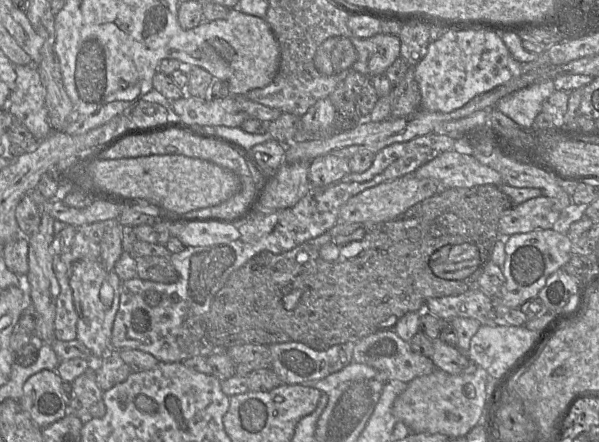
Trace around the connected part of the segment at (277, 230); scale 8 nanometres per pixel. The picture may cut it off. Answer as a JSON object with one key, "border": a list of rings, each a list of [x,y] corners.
{"border":[[[430,133],[428,135],[416,137],[410,141],[407,142],[402,142],[402,143],[394,143],[392,145],[389,145],[379,152],[377,152],[374,156],[374,161],[371,165],[371,167],[366,170],[365,172],[362,173],[353,173],[350,172],[348,175],[340,179],[339,181],[332,183],[327,186],[323,187],[311,187],[310,190],[307,192],[307,194],[300,199],[294,206],[282,210],[278,210],[273,213],[269,214],[260,214],[257,213],[247,221],[245,221],[242,224],[237,225],[238,231],[240,233],[239,239],[235,241],[231,241],[226,244],[218,244],[218,245],[212,245],[212,246],[200,246],[200,247],[185,247],[185,249],[180,252],[180,253],[173,253],[170,256],[170,262],[172,265],[175,267],[177,273],[178,273],[178,280],[174,283],[159,283],[159,282],[154,282],[154,281],[149,281],[149,280],[142,280],[139,277],[135,277],[133,279],[129,279],[127,281],[123,281],[121,285],[121,296],[120,296],[120,302],[119,302],[119,308],[116,313],[113,327],[112,327],[112,334],[111,334],[111,340],[110,340],[110,346],[111,350],[112,349],[137,349],[146,353],[151,354],[154,356],[159,362],[165,362],[165,363],[174,363],[174,362],[182,362],[186,359],[190,359],[195,356],[204,356],[208,357],[211,355],[214,351],[216,351],[215,347],[208,341],[206,337],[206,326],[207,326],[207,315],[210,311],[211,303],[217,294],[217,292],[225,285],[227,282],[229,276],[236,271],[238,268],[243,266],[247,261],[249,261],[251,258],[256,256],[257,254],[263,252],[263,251],[268,251],[274,254],[280,254],[287,252],[296,246],[310,240],[313,238],[316,238],[325,232],[329,231],[334,225],[338,222],[338,216],[339,216],[339,211],[342,208],[342,206],[352,197],[358,195],[359,193],[363,192],[364,190],[377,186],[382,183],[386,182],[391,182],[395,179],[398,179],[400,177],[403,177],[405,175],[413,174],[415,173],[420,167],[428,163],[429,161],[433,160],[440,154],[446,152],[446,151],[452,151],[454,150],[455,146],[455,139],[452,137],[449,137],[447,135],[439,135],[435,133]]]}

